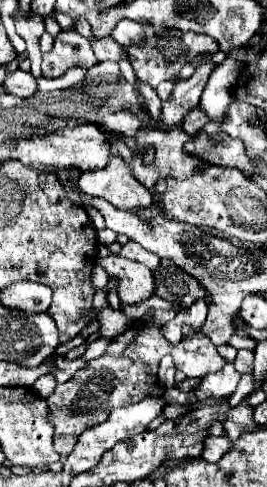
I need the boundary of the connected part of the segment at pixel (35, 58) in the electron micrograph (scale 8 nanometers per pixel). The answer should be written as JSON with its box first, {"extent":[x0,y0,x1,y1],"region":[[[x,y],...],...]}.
{"extent":[16,16,44,76],"region":[[[34,16],[30,22],[16,22],[16,32],[26,40],[28,60],[32,62],[32,74],[40,76],[40,36],[44,34],[42,16]]]}

